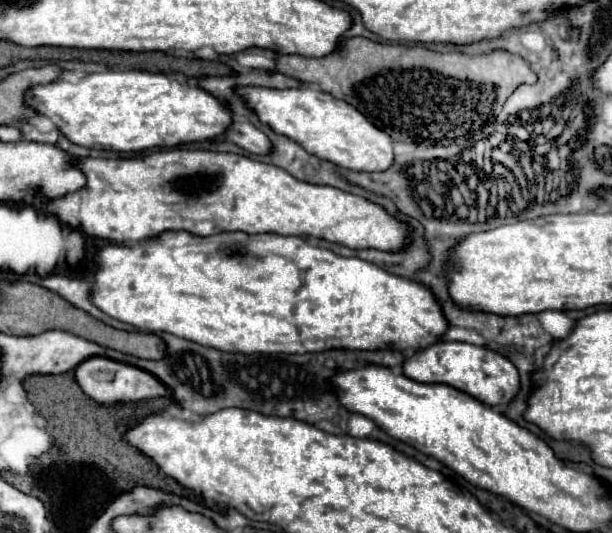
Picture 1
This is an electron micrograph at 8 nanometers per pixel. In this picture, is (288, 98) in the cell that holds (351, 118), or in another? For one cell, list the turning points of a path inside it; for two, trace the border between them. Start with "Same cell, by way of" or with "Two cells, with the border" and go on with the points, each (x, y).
Same cell, by way of (325, 128), (288, 114)

